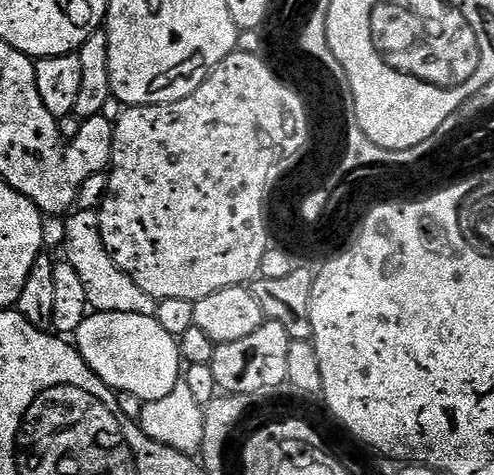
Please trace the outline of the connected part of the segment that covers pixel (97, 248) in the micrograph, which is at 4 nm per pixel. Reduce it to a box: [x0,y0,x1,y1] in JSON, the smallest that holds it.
[64,209,157,315]

